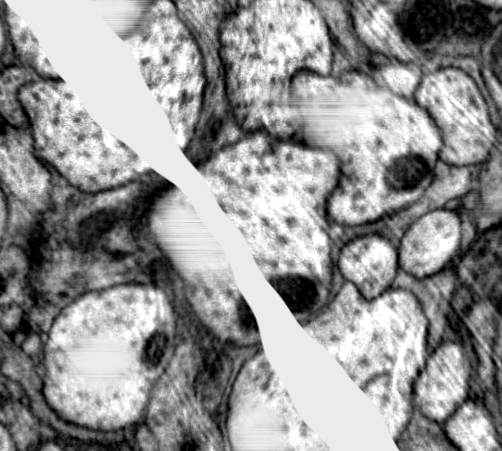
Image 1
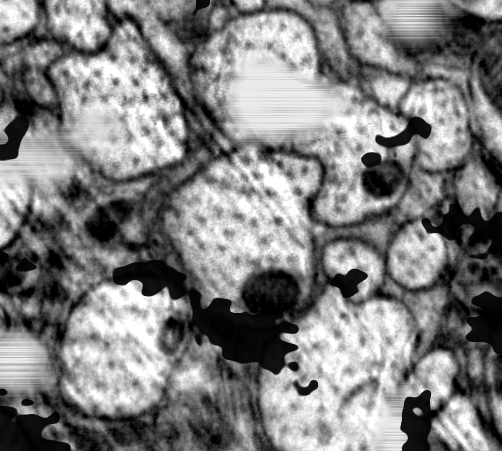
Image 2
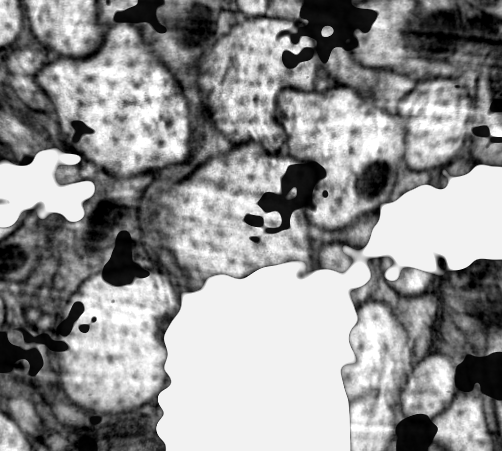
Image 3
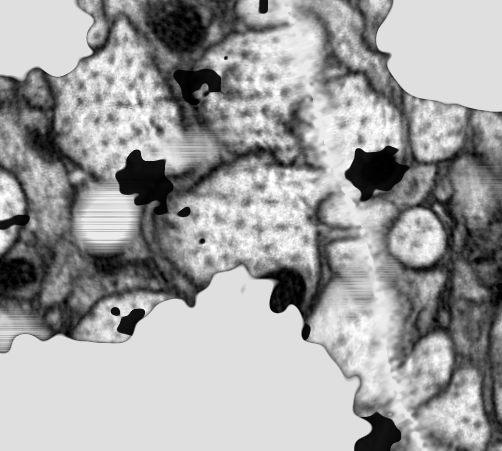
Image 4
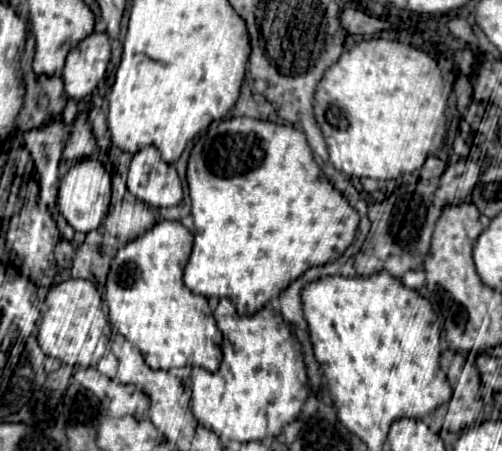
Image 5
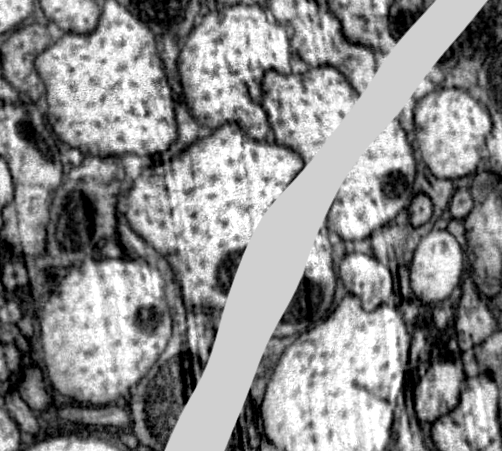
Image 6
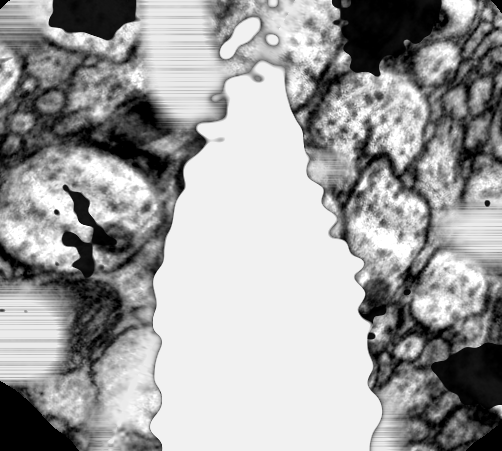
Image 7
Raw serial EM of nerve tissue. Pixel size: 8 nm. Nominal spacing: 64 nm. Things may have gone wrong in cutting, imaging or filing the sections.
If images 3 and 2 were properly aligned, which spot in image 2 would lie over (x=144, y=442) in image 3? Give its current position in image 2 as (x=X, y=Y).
(x=142, y=450)

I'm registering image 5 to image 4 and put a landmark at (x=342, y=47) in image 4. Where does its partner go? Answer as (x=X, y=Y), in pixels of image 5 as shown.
(x=174, y=396)

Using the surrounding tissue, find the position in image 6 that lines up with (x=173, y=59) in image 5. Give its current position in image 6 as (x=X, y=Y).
(x=342, y=390)

